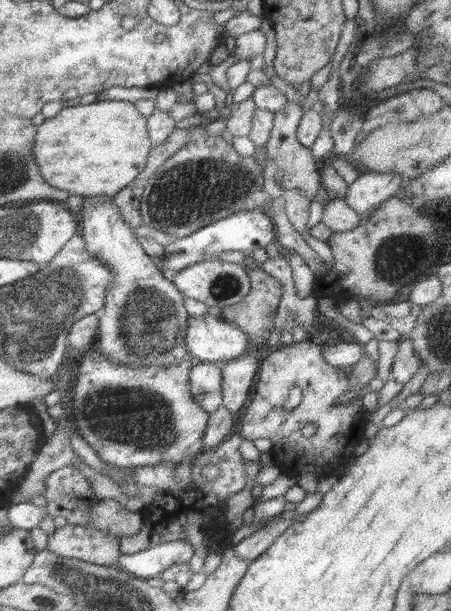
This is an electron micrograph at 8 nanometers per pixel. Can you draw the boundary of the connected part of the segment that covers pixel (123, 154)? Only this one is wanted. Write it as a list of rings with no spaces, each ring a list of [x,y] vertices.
[[[95,101],[91,104],[66,106],[56,117],[47,119],[39,129],[34,156],[38,165],[42,165],[40,171],[46,173],[46,181],[84,199],[97,196],[114,198],[146,169],[150,151],[155,147],[148,130],[148,118],[132,101]]]

